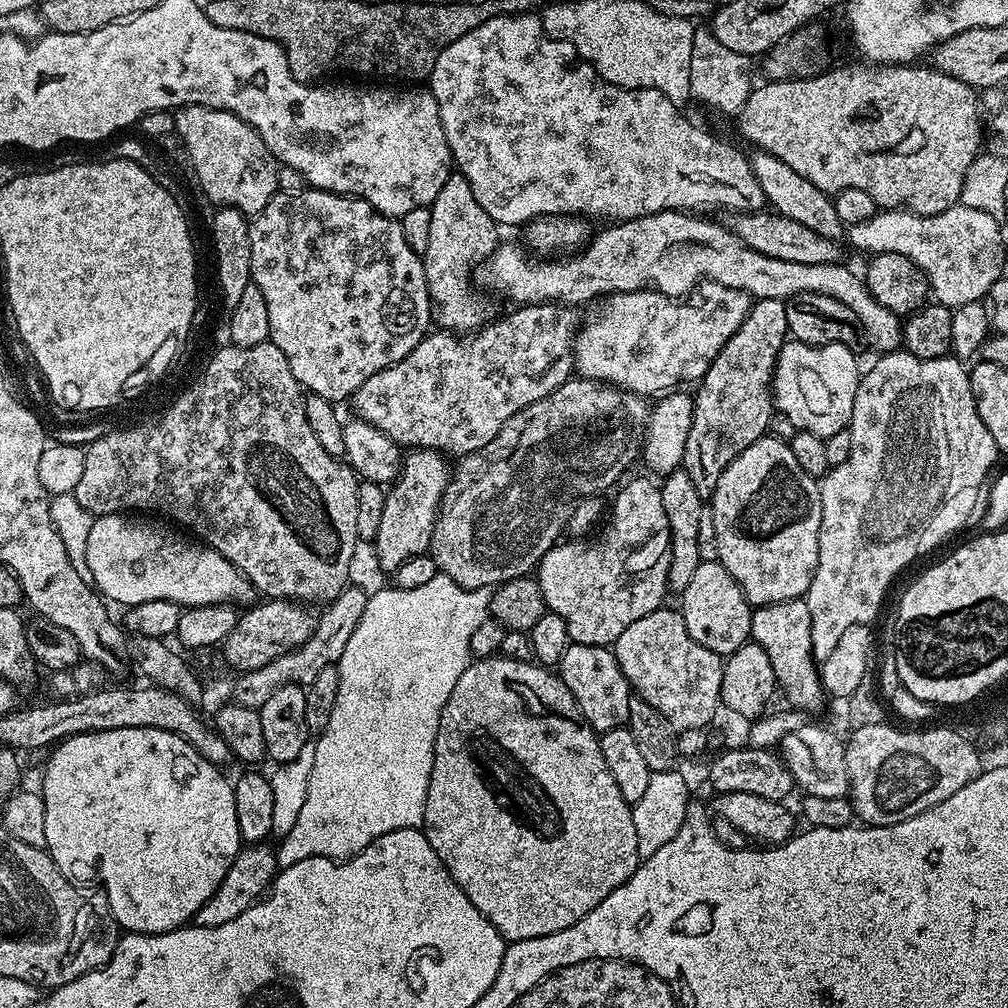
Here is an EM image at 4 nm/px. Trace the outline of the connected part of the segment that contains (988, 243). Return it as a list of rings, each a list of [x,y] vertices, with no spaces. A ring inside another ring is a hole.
[[[961,204],[943,211],[942,214],[928,216],[919,216],[908,209],[887,209],[877,211],[867,221],[849,225],[846,238],[854,247],[868,249],[872,254],[896,253],[910,258],[926,274],[935,301],[955,310],[970,302],[983,301],[994,282],[1003,277],[1006,248],[1000,227],[1001,223],[992,215]]]

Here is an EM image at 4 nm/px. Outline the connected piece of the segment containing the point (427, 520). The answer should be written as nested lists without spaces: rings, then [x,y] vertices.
[[[413,448],[403,453],[400,474],[386,492],[386,506],[382,510],[382,522],[374,541],[376,560],[385,574],[395,572],[402,562],[423,556],[431,549],[440,499],[450,479],[450,464],[448,468],[447,462],[445,453],[436,452],[433,448]]]

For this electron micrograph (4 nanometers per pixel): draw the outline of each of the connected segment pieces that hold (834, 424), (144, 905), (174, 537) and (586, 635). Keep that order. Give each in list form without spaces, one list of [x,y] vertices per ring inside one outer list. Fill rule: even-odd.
[[[789,339],[776,359],[776,373],[772,376],[772,399],[779,415],[786,417],[801,432],[809,432],[825,438],[845,431],[852,423],[854,398],[862,375],[862,367],[856,361],[857,353],[841,344],[804,344],[800,340]]]
[[[162,726],[115,728],[67,736],[51,749],[50,755],[52,757],[44,768],[44,788],[42,787],[45,802],[45,849],[58,866],[58,870],[62,870],[62,874],[73,882],[84,882],[80,880],[92,880],[97,876],[101,884],[99,887],[110,902],[110,910],[125,933],[173,932],[175,928],[185,927],[195,917],[196,911],[210,897],[216,895],[222,878],[226,878],[226,870],[230,870],[242,847],[238,830],[238,810],[234,810],[234,790],[230,780],[220,773],[223,771],[206,758],[202,758],[202,754],[194,750],[190,742],[186,742],[178,734],[168,732]]]
[[[115,512],[109,516],[98,516],[93,519],[90,536],[86,541],[86,563],[90,566],[96,591],[105,601],[111,602],[113,605],[116,603],[131,606],[138,602],[169,600],[184,608],[210,606],[211,604],[244,606],[249,603],[247,600],[254,596],[251,582],[229,560],[222,558],[222,554],[218,554],[218,550],[208,547],[203,542],[197,542],[187,535],[179,536],[175,532],[177,529],[167,523],[164,523],[165,525],[155,524],[152,520],[155,519],[123,512]]]
[[[644,476],[625,483],[615,493],[608,525],[606,520],[591,538],[557,542],[536,566],[534,579],[541,588],[547,611],[566,622],[573,644],[615,645],[622,630],[661,608],[664,595],[669,595],[670,522],[666,522],[660,484]]]

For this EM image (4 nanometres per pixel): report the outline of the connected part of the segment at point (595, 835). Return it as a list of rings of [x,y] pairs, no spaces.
[[[503,654],[487,656],[485,660],[473,659],[468,668],[462,670],[462,678],[458,678],[450,698],[446,698],[446,706],[438,722],[422,831],[430,846],[434,846],[434,854],[438,854],[450,878],[458,882],[466,898],[470,898],[470,902],[496,927],[505,941],[542,938],[574,926],[574,922],[586,918],[594,906],[601,904],[607,896],[614,894],[614,890],[618,890],[618,886],[622,886],[622,882],[632,877],[641,862],[632,809],[633,805],[622,798],[622,790],[618,790],[614,783],[610,766],[606,766],[606,758],[602,758],[600,736],[588,725],[574,694],[566,690],[555,671],[535,662],[511,660]]]

